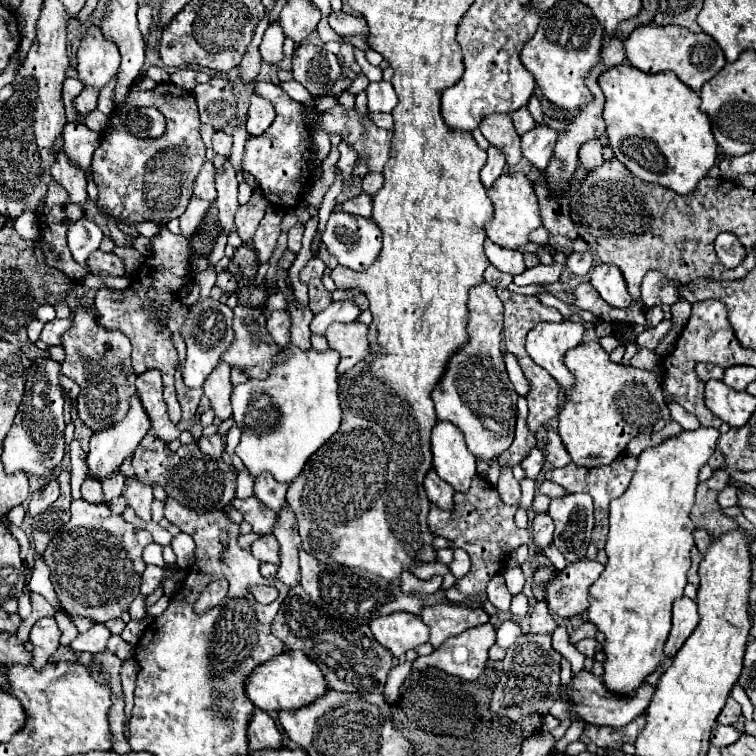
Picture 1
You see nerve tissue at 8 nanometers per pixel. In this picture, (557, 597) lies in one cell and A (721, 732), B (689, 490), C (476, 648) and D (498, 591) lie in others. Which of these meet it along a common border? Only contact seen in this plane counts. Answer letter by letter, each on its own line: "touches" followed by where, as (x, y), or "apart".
A: apart
B: touches (591, 584)
C: apart
D: apart

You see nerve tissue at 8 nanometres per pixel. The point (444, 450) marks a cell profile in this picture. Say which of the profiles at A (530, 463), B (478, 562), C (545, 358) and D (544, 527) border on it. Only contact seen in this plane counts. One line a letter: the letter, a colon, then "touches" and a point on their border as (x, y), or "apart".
A: apart
B: touches (469, 486)
C: apart
D: apart

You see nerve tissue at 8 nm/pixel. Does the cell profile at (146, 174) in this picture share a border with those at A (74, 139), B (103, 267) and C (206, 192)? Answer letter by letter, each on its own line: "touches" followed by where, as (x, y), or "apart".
A: touches (94, 151)
B: apart
C: touches (197, 175)

